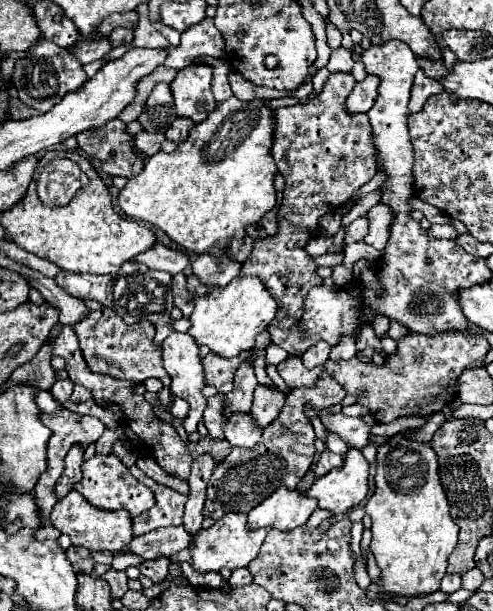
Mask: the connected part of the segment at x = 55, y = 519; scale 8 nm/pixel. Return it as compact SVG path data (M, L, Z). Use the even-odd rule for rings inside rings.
M70 491L70 495L66 495L66 499L58 501L50 513L50 521L56 529L60 529L62 533L70 535L72 545L80 545L86 547L88 551L112 551L118 553L122 551L132 539L132 517L126 509L120 511L102 511L92 507L82 495L78 495L78 491Z

